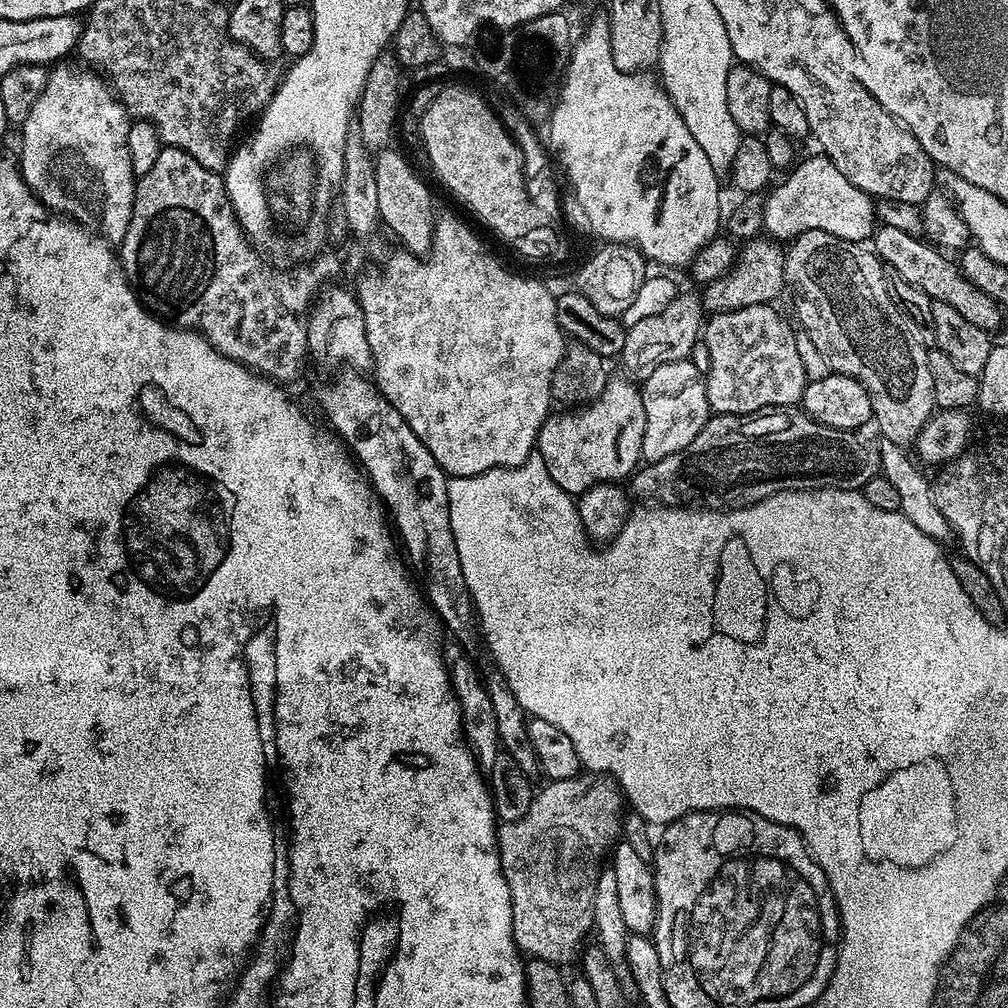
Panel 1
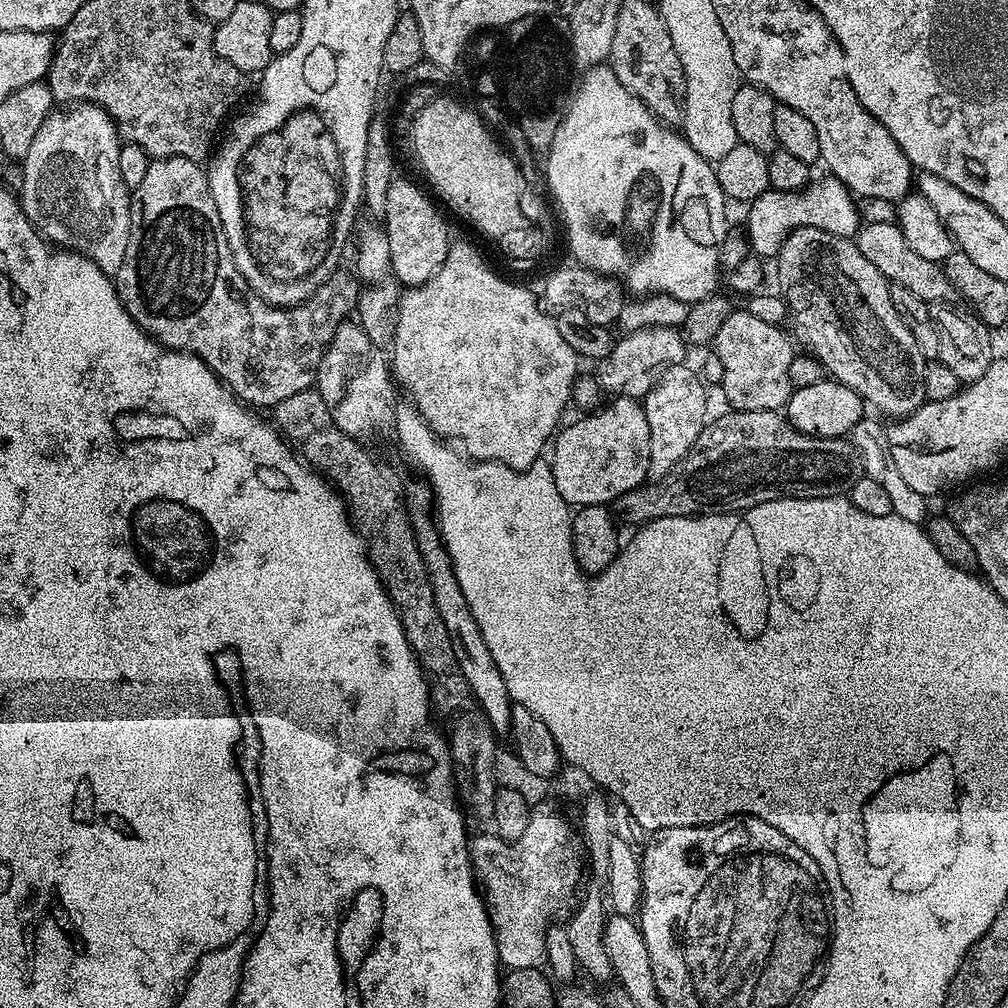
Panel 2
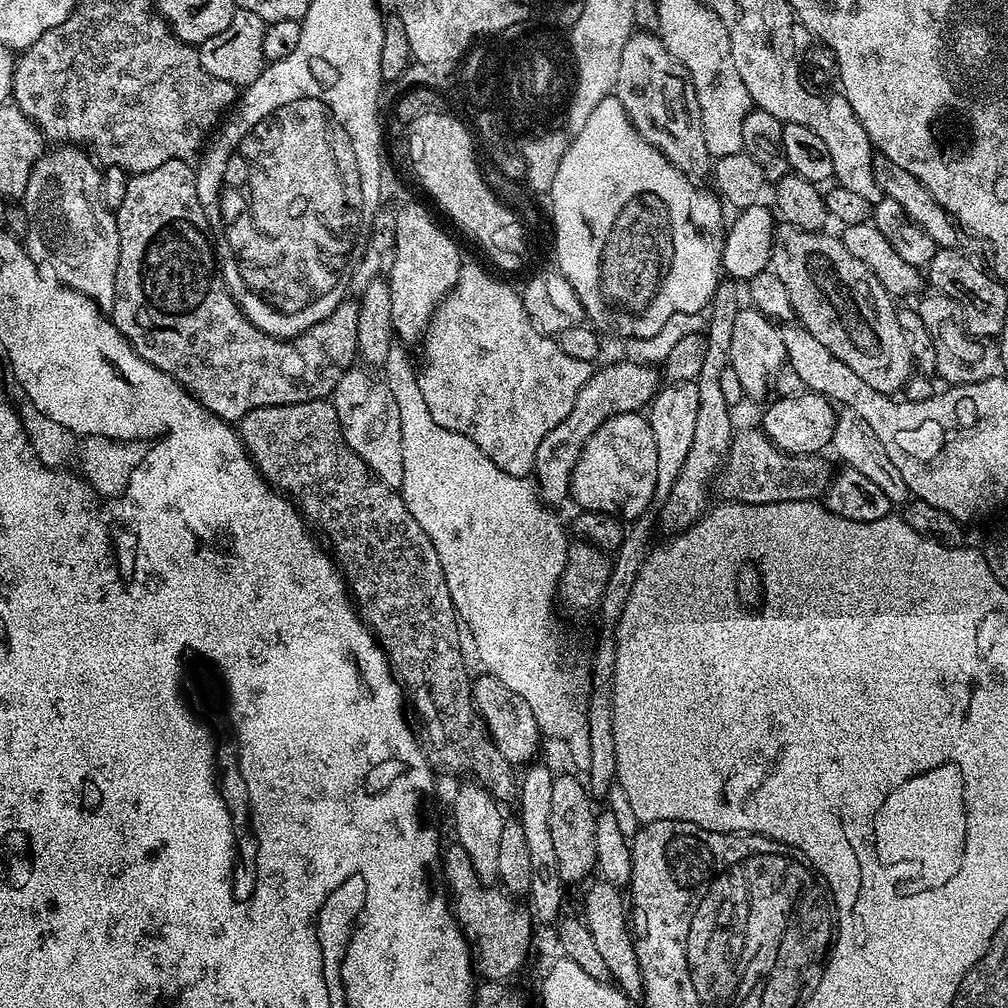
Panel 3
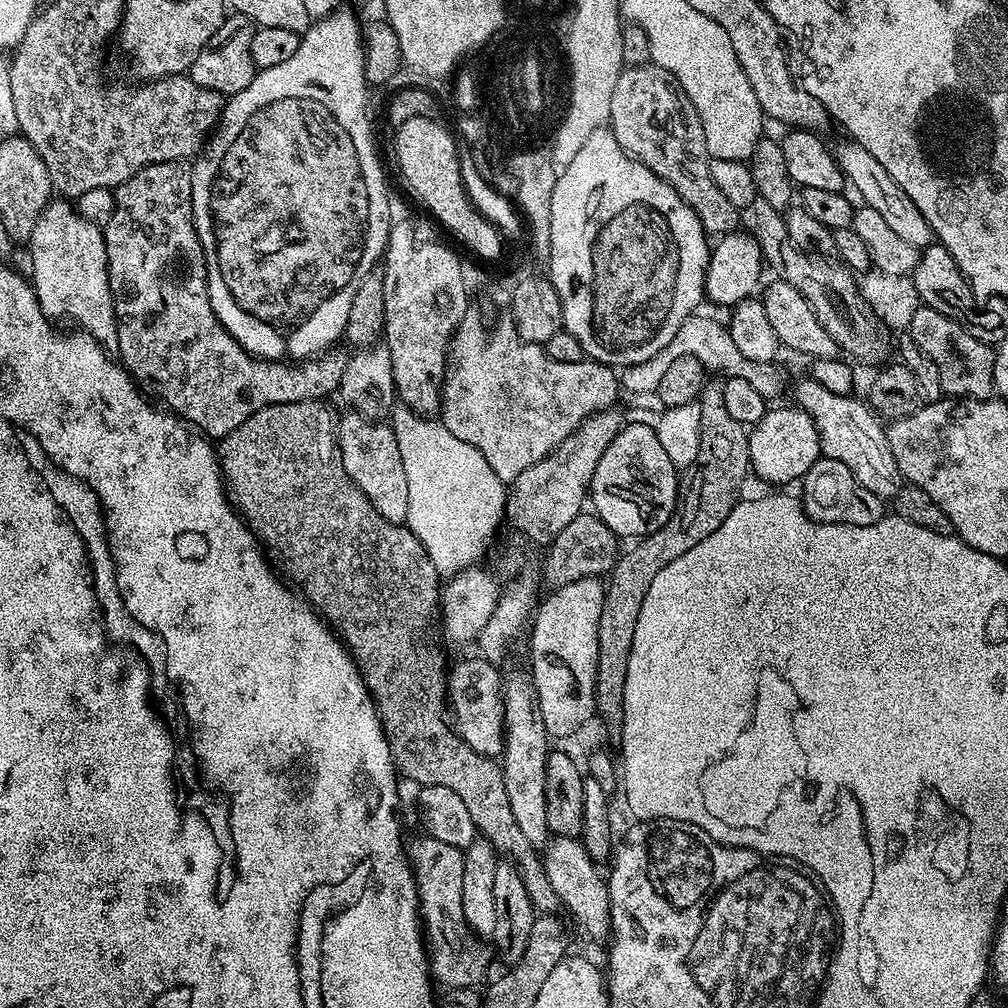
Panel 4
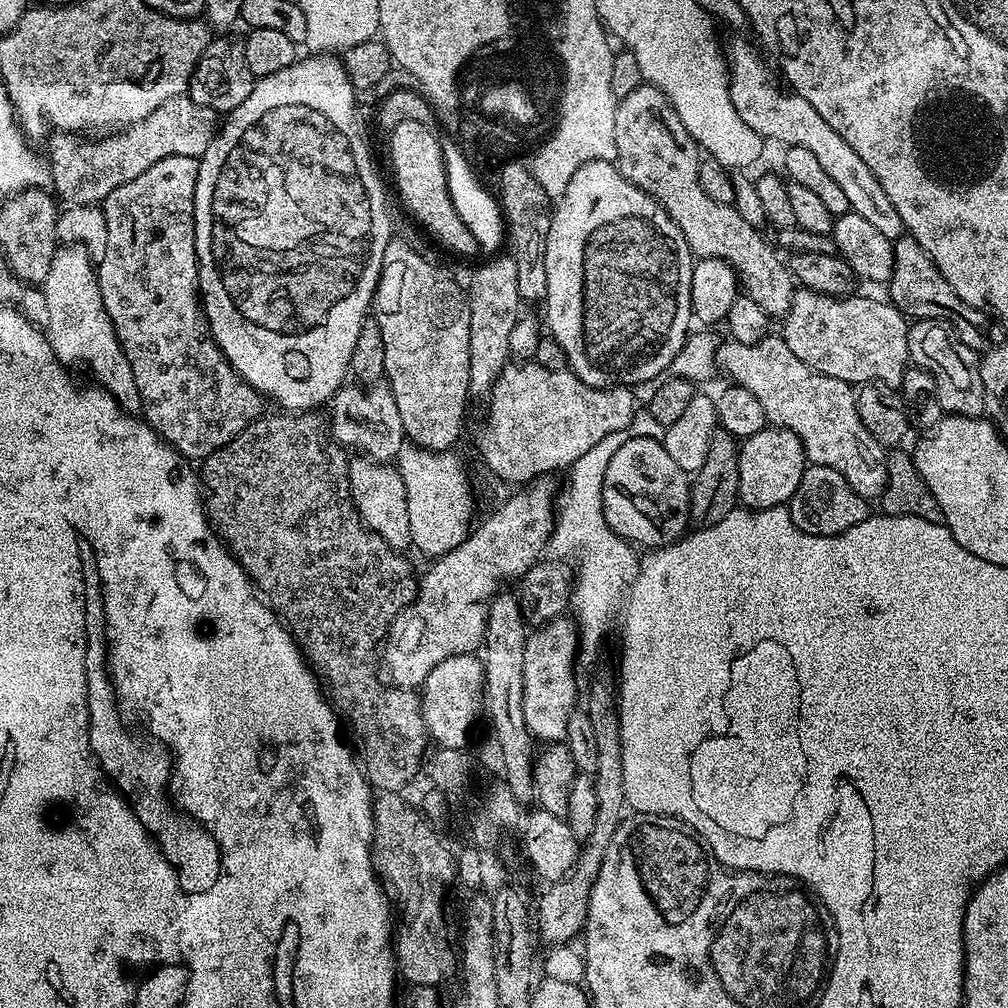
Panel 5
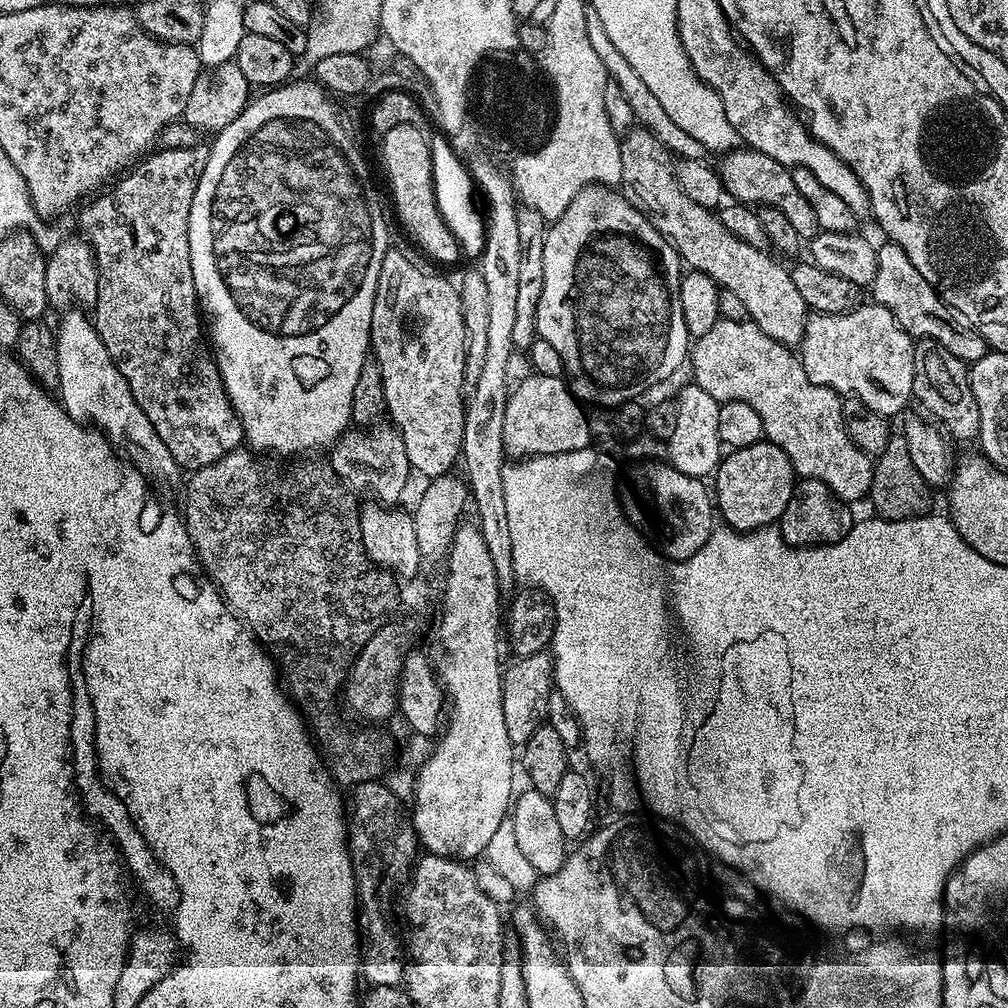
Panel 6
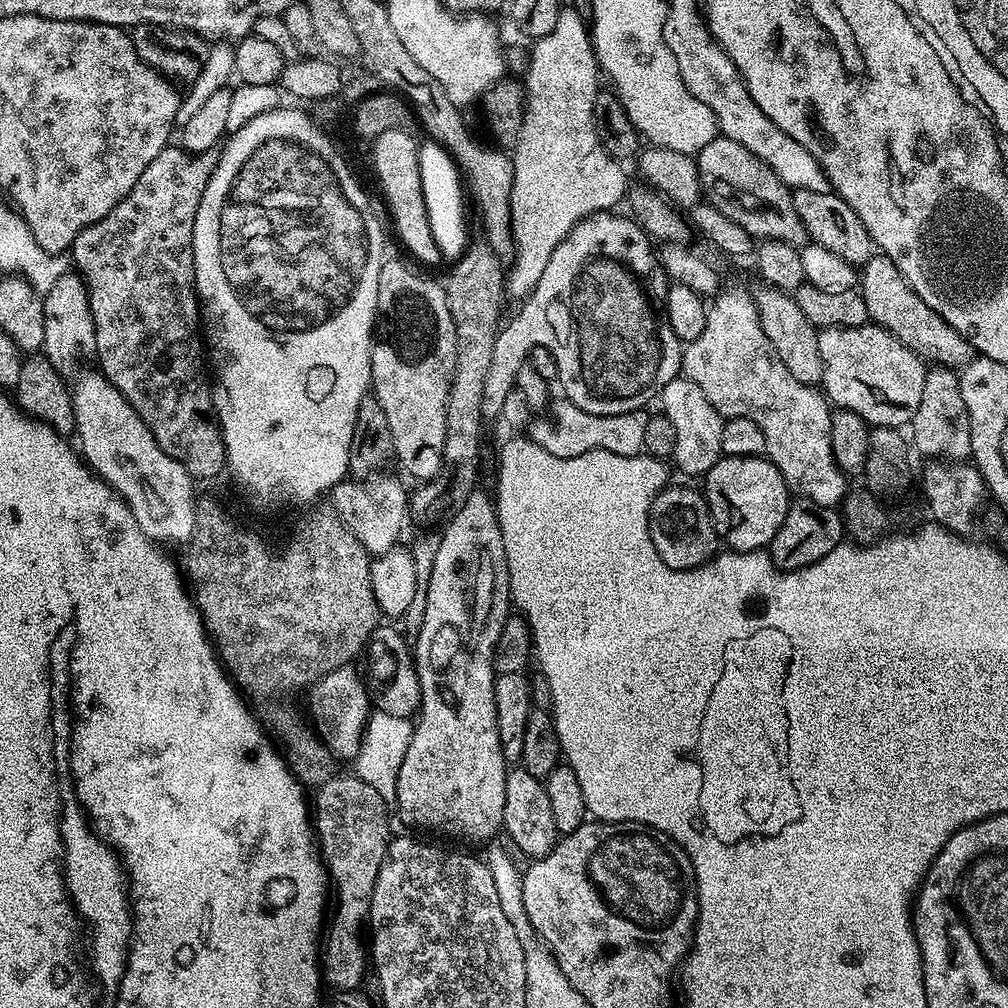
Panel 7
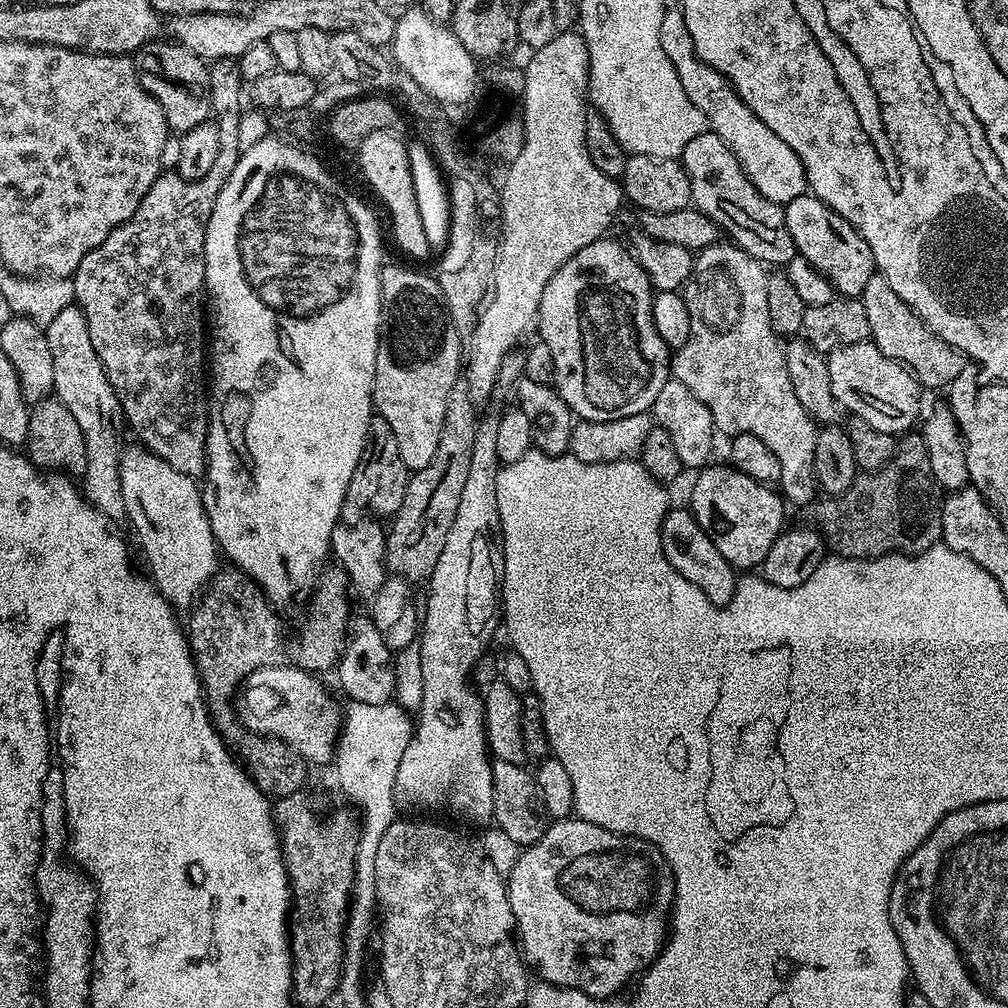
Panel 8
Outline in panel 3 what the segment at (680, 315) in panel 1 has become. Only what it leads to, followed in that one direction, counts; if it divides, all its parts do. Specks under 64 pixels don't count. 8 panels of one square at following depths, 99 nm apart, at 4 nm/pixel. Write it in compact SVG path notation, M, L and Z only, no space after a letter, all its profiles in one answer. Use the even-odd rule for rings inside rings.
M629 359L618 360L615 363L605 363L593 371L592 377L586 382L586 386L582 386L582 390L578 390L578 398L574 398L574 406L570 410L570 414L566 414L566 418L562 422L558 422L558 426L554 426L554 430L550 430L550 434L546 434L546 438L542 438L542 442L538 446L538 454L534 465L534 478L537 491L545 505L556 506L552 504L558 504L564 498L566 500L569 497L572 471L577 458L580 456L580 449L590 438L590 434L594 434L598 430L598 426L602 426L602 422L614 418L618 414L640 412L647 409L661 384L661 373L655 367L633 364Z

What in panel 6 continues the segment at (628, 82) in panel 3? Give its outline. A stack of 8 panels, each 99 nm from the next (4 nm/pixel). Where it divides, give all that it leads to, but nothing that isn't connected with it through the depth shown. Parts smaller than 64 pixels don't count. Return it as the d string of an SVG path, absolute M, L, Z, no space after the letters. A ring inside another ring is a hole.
M633 127L621 139L620 153L622 154L622 178L618 188L622 195L676 247L676 253L691 271L705 272L707 276L714 278L714 282L719 284L723 291L735 294L742 302L742 306L746 306L747 319L756 324L758 330L762 330L762 334L774 338L774 342L783 344L786 348L795 349L804 337L810 309L808 303L802 298L802 294L798 294L791 271L787 267L784 269L775 255L742 242L742 238L738 238L726 226L722 226L719 215L713 209L690 202L690 198L686 198L676 177L673 154L647 129Z

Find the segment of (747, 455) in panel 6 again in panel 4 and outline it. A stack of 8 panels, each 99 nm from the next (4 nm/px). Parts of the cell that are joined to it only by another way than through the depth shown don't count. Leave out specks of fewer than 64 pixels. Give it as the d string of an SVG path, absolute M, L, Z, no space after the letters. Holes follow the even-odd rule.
M780 406L769 407L763 418L751 425L748 433L750 468L755 479L757 476L758 479L765 480L768 484L792 484L795 480L797 483L803 481L804 475L810 470L810 466L814 466L814 462L820 459L822 455L818 430L814 426L810 414L803 412L799 406L791 406L792 408L776 407Z

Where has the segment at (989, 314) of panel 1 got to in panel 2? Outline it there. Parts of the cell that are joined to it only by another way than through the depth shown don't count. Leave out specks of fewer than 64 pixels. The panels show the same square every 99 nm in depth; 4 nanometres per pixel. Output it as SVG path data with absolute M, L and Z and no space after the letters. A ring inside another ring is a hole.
M897 223L864 224L857 232L855 242L862 256L878 267L889 283L905 286L910 293L928 303L941 303L953 297L954 289L946 278L943 267L910 249Z

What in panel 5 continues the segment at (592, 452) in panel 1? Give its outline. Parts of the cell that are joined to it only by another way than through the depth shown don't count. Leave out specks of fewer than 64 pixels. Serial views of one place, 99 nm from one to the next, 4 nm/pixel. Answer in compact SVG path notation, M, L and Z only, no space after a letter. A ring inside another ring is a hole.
M632 436L629 440L622 441L608 456L602 482L604 517L610 530L614 530L614 534L618 534L623 540L644 550L666 548L689 531L691 489L689 473L684 472L682 466L678 466L678 462L670 458L670 454L666 454L663 443L657 437L655 440L652 436Z

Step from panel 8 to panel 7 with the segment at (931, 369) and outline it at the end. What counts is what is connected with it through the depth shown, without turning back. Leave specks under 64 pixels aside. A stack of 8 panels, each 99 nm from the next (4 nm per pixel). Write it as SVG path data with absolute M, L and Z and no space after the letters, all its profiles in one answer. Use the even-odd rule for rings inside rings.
M873 254L863 264L858 272L858 291L866 302L869 321L894 333L910 351L929 365L962 370L976 359L978 353L972 343L962 338L962 334L958 334L958 330L954 330L946 318L930 310L930 306L918 298L918 294L906 282L906 278L902 278L898 266L894 266L888 256Z

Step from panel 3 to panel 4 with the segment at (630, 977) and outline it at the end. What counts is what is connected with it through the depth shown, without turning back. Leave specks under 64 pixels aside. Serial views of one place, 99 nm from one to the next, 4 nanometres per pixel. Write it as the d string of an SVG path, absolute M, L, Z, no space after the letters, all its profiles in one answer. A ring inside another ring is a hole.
M557 836L547 841L542 852L546 878L550 878L550 886L554 886L554 894L558 894L561 905L572 911L574 919L588 936L596 940L607 941L612 931L610 918L610 898L608 897L607 879L599 872L597 861L586 854L584 845L575 836Z

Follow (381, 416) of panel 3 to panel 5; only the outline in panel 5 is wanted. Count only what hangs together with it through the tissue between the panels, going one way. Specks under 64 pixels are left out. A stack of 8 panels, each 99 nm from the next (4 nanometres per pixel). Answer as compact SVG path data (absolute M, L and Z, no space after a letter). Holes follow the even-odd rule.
M369 458L358 459L360 460L348 464L348 481L352 491L352 501L358 510L360 520L390 547L397 550L404 550L404 547L407 549L412 542L410 510L400 469L388 462L380 463Z

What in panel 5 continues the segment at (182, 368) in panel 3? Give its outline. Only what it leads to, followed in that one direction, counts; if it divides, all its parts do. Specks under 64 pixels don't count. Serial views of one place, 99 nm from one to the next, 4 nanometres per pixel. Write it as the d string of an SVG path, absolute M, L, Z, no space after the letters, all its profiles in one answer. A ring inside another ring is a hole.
M194 156L162 158L162 162L154 162L154 166L150 166L150 170L142 170L142 174L138 174L138 178L130 178L130 182L118 186L118 190L111 192L102 202L106 220L106 254L102 254L96 268L96 280L100 284L100 293L102 294L102 306L106 306L106 314L112 319L112 325L124 351L126 362L130 362L130 370L134 370L134 386L138 386L140 412L143 419L167 444L172 445L189 462L203 462L210 454L214 454L214 450L226 446L226 442L230 442L230 438L234 438L242 430L246 430L246 426L250 426L260 419L265 411L264 404L266 405L265 397L255 392L236 373L234 366L230 366L230 362L217 346L216 339L209 332L208 321L204 318L202 297L199 293L200 269L196 266L196 231L194 230L194 194L196 193L199 169L199 159Z

